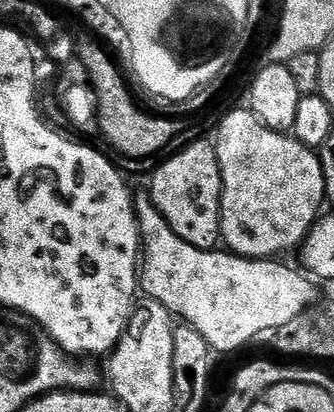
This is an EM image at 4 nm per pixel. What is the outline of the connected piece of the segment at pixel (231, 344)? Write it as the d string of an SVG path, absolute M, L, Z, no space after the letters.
M142 193L134 199L134 212L138 215L138 231L142 234L142 254L140 256L140 291L145 298L160 301L183 324L194 327L196 333L207 343L211 352L238 351L254 338L265 336L267 331L278 331L280 325L296 321L311 307L315 306L314 287L301 270L293 271L282 261L274 259L243 259L241 255L226 249L205 251L188 245L164 221L149 194Z

